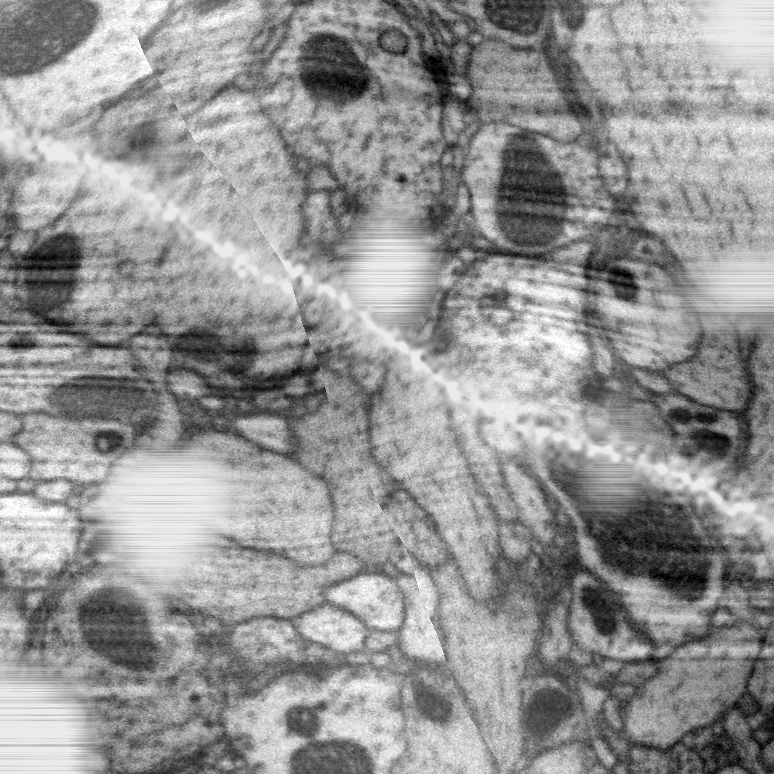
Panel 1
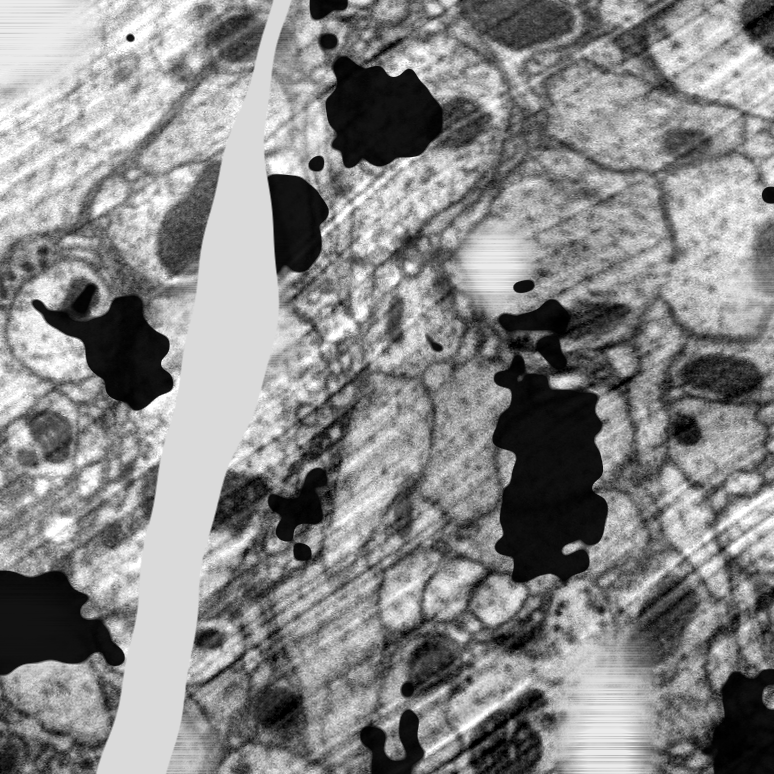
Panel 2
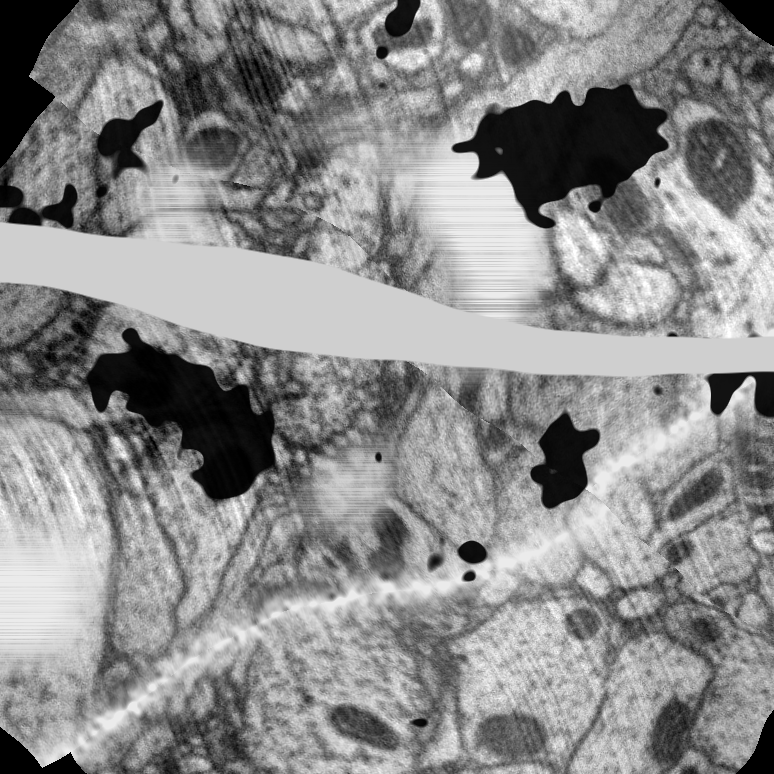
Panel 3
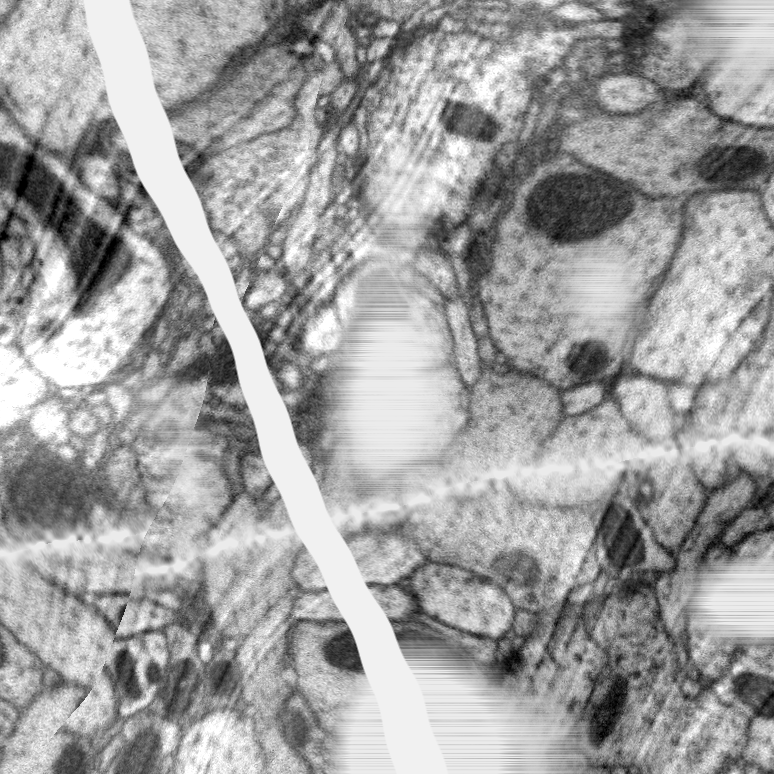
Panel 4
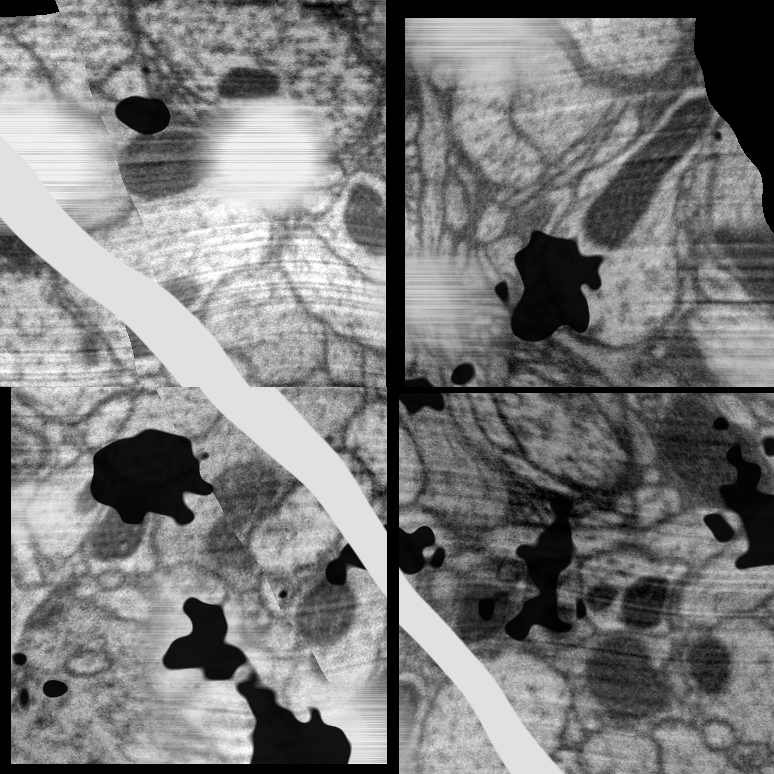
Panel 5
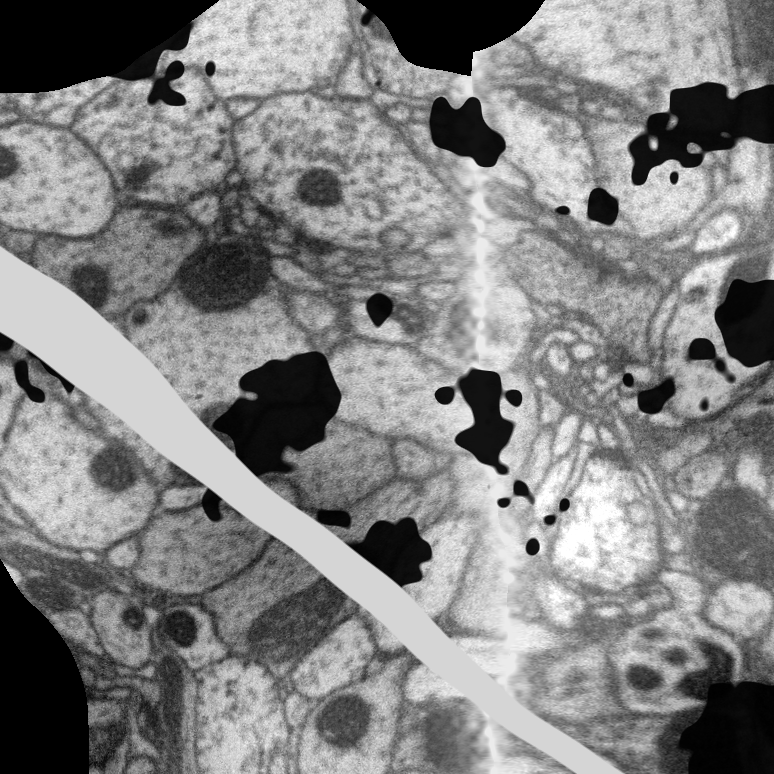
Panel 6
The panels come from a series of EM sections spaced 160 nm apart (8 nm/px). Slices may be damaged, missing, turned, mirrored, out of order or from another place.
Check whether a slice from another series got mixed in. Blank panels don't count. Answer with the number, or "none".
none

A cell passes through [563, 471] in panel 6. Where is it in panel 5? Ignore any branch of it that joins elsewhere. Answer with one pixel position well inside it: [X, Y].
[489, 416]

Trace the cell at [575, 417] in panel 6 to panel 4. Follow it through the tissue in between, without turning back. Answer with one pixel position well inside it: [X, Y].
[258, 468]

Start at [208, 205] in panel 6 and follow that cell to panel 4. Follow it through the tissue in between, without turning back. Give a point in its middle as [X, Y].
[623, 94]

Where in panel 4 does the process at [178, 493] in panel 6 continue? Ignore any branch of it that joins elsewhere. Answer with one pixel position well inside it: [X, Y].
[578, 400]

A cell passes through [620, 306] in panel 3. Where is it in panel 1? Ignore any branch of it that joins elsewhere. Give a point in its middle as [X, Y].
[329, 626]

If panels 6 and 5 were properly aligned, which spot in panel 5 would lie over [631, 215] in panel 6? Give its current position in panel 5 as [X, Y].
[542, 135]

